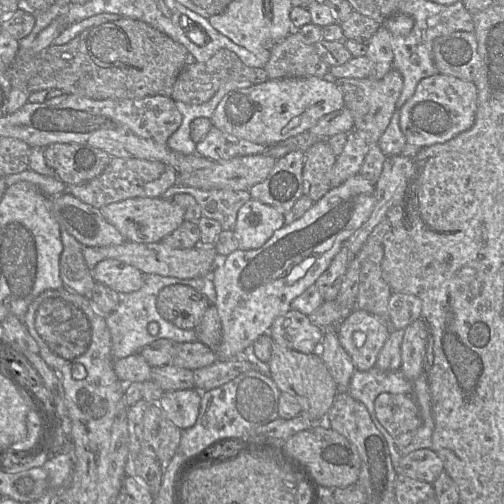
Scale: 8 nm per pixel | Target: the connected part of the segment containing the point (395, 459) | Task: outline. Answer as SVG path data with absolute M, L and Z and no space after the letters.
M376 366L372 367L367 371L358 371L355 369L347 393L352 398L361 402L366 407L373 424L375 425L376 429L383 435L387 443L392 464L397 470L399 466L399 461L402 456L399 454L399 450L397 450L395 442L391 437L391 435L377 419L375 414L374 402L376 397L381 393L411 395L418 406L419 413L422 413L423 415L427 415L427 406L429 406L431 410L431 401L430 401L430 393L429 393L429 387L428 387L427 376L425 374L425 371L423 371L423 373L419 376L417 380L411 382L404 376L404 374L400 371L400 369L393 372L382 371L378 369Z

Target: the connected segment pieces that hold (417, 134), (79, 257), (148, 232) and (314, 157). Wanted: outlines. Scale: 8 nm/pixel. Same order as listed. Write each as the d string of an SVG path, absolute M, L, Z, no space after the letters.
M440 73L422 79L400 110L400 128L407 143L421 149L447 142L470 129L476 118L477 98L472 81Z
M60 229L63 251L60 257L60 276L69 290L88 297L92 293L95 280L83 258L83 246L65 229Z
M162 197L130 198L105 205L99 210L104 219L113 225L128 242L160 242L184 222L183 209L172 200Z
M319 140L305 151L302 172L303 194L314 202L331 187L332 170L337 160L327 140Z

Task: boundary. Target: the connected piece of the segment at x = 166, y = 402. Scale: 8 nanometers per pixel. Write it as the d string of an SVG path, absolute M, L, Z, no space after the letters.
M193 389L166 391L159 406L166 417L181 430L192 427L198 418L202 393Z

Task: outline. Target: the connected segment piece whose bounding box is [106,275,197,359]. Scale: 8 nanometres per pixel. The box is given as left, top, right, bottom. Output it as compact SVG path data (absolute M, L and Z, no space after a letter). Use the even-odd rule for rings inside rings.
M147 275L143 286L135 292L123 295L120 299L120 302L117 308L106 316L106 322L108 329L111 334L111 342L112 342L112 356L114 359L125 358L134 353L140 352L140 350L146 345L152 343L158 339L169 339L176 343L184 343L184 342L193 342L197 340L197 335L195 329L181 329L175 326L174 324L168 322L158 313L156 308L156 301L159 292L166 286L180 284L186 285L185 282L176 282L176 277L165 277L160 275ZM151 322L157 322L159 325L159 331L157 335L153 335L149 333L148 326Z

